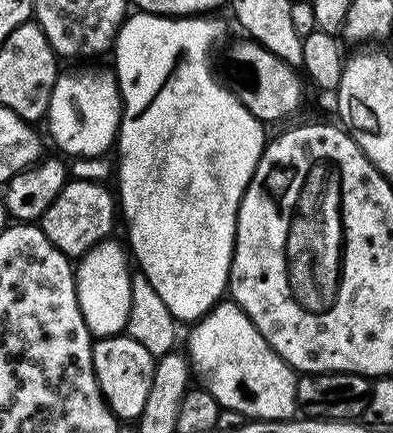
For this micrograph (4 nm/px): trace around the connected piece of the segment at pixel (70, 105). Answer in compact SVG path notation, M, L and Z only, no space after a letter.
M107 67L60 74L45 119L62 154L74 158L104 156L114 146L121 124L121 91L116 75Z

